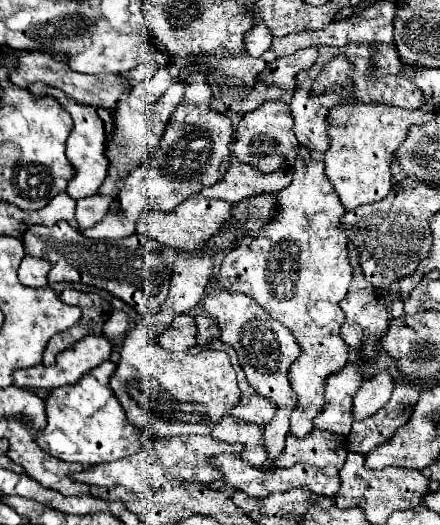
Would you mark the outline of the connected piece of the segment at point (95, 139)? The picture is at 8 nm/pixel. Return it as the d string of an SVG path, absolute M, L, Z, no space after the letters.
M30 84L28 86L30 94L34 94L34 98L44 98L44 96L52 96L60 102L60 106L64 110L70 112L70 116L74 118L74 128L70 132L66 141L65 154L70 158L72 164L76 164L76 174L72 180L70 180L70 186L68 186L68 194L78 200L78 198L84 198L84 196L90 196L94 192L98 192L100 184L104 182L104 178L108 176L108 158L104 156L104 122L100 120L98 112L94 106L86 106L86 104L76 104L72 98L68 98L64 92L60 92L58 88L52 88L48 84Z

